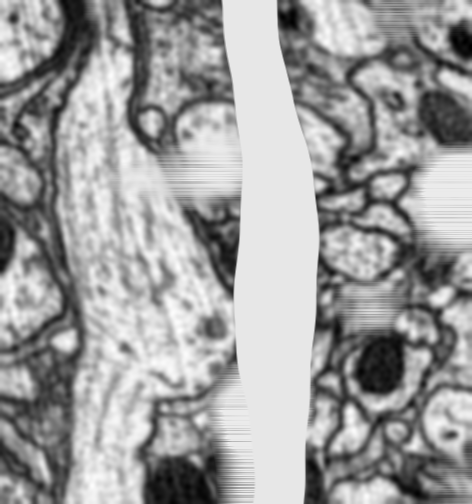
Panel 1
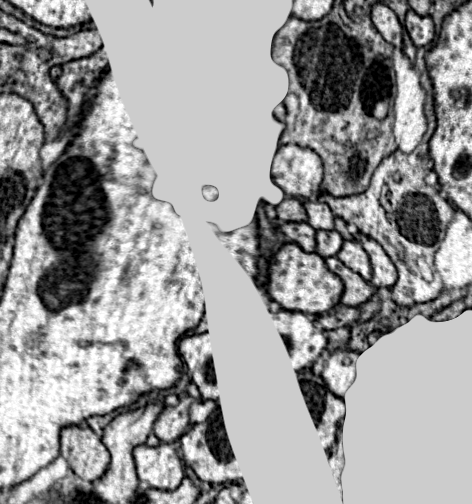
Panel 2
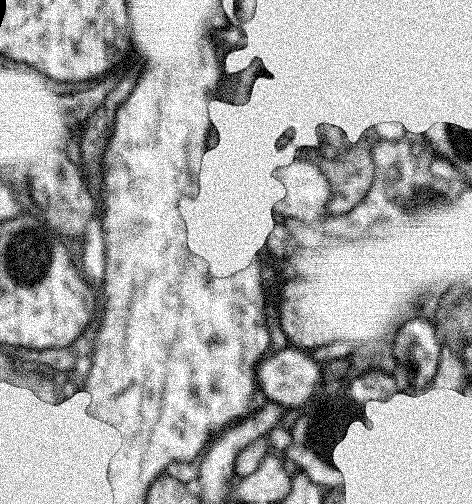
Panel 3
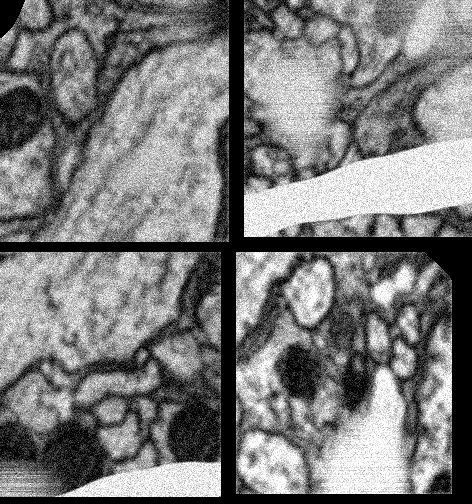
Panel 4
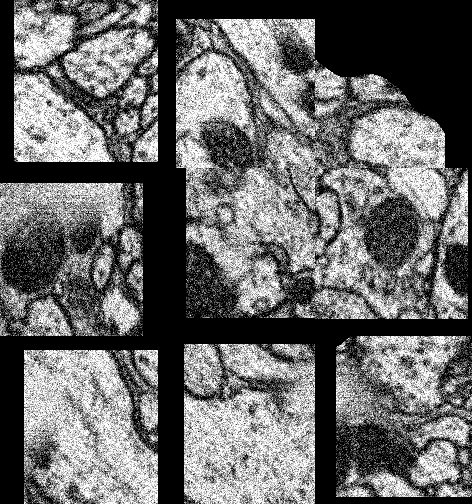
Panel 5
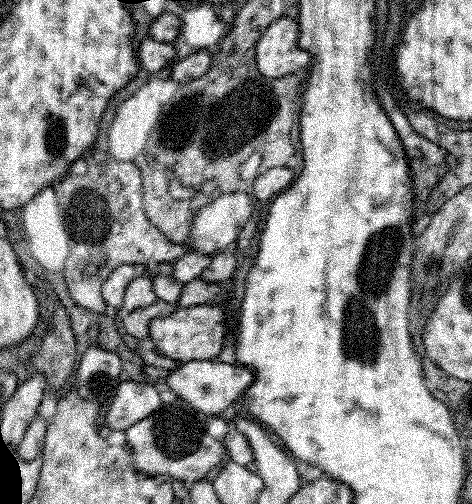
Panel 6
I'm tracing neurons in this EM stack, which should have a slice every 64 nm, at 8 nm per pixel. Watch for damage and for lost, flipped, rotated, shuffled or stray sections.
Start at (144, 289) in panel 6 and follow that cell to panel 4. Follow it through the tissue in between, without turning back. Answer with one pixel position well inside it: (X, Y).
(329, 54)

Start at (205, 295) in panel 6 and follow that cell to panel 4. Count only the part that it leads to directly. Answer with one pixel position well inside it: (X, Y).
(287, 22)

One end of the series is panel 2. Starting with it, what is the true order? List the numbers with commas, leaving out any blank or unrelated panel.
2, 6, 5, 3, 4, 1

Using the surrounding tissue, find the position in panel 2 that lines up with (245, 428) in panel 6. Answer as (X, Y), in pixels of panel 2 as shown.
(168, 402)

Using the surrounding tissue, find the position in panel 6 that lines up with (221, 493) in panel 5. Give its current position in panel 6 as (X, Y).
(410, 401)

